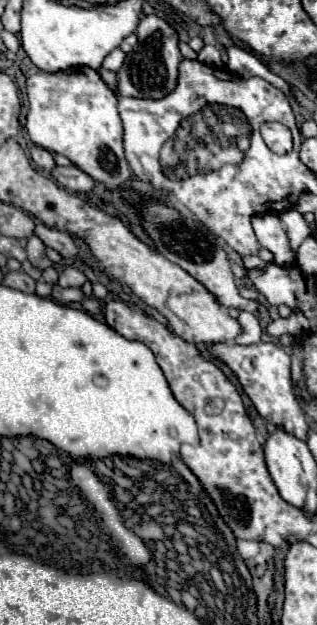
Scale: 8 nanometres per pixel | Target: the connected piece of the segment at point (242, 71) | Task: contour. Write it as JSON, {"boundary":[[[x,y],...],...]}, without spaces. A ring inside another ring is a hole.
{"boundary":[[[235,44],[225,46],[223,50],[225,50],[227,56],[229,56],[229,70],[231,70],[233,74],[239,74],[241,78],[259,76],[259,78],[265,78],[267,82],[271,82],[273,86],[277,86],[279,90],[289,92],[287,82],[285,82],[283,78],[279,78],[277,74],[269,72],[267,66],[265,66],[253,52],[249,52],[249,50],[245,50],[245,48],[239,48],[239,46],[235,46]]]}

